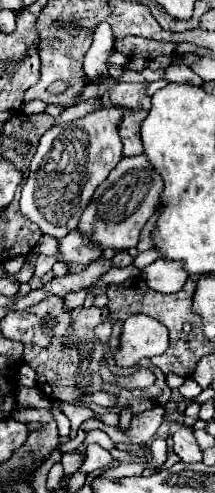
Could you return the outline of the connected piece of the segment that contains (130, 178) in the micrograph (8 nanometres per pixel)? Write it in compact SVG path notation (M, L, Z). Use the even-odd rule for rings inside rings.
M146 156L122 158L120 164L108 174L108 178L96 188L92 202L80 216L78 232L88 238L90 244L98 244L110 250L130 250L136 248L140 230L146 220L156 212L162 192L160 174L148 164Z

